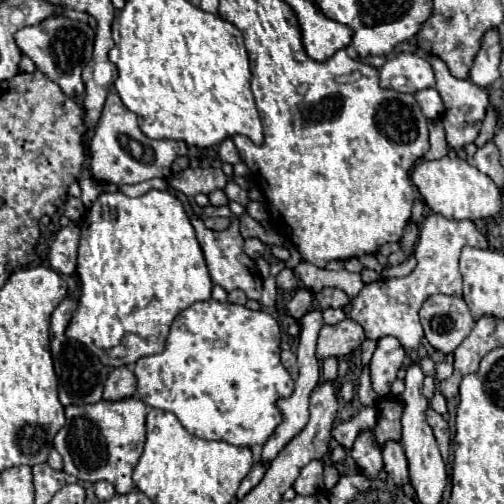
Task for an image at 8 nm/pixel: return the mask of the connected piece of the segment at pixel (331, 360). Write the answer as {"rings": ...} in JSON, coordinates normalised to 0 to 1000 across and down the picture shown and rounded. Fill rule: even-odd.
{"rings":[[[649,708],[637,724],[637,736],[641,736],[641,752],[665,756],[669,752],[669,708]]]}

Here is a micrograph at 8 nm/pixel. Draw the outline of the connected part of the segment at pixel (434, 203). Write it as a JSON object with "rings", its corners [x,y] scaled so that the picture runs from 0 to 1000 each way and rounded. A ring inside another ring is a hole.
{"rings":[[[875,312],[867,319],[827,319],[815,343],[815,355],[827,379],[839,391],[839,403],[859,419],[887,435],[958,435],[982,431],[994,419],[994,379],[974,363],[966,347],[958,347],[946,331],[931,327],[911,312]]]}

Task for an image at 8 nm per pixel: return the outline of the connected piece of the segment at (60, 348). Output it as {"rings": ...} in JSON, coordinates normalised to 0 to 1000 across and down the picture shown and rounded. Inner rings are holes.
{"rings":[[[129,589],[101,629],[101,708],[117,752],[117,796],[125,804],[173,804],[173,800],[200,796],[204,760],[212,756],[212,740],[216,740],[212,728],[185,700],[177,700],[161,681],[129,669],[129,653],[149,613],[153,613],[153,593]]]}

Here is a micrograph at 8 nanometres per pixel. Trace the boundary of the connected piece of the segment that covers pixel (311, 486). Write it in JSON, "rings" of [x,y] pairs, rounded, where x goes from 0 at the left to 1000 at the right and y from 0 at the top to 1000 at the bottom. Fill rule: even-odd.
{"rings":[[[617,915],[601,927],[597,942],[581,958],[581,970],[593,982],[625,982],[629,974],[641,974],[641,915]]]}

